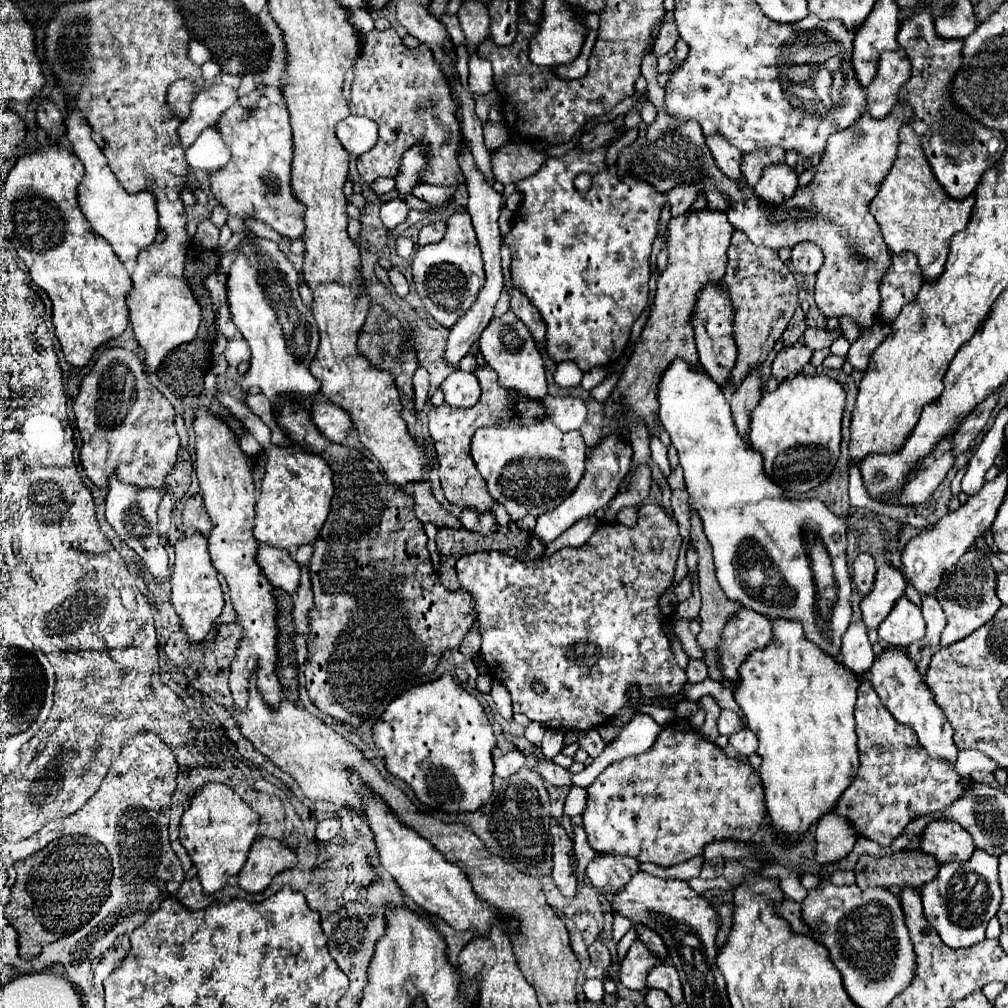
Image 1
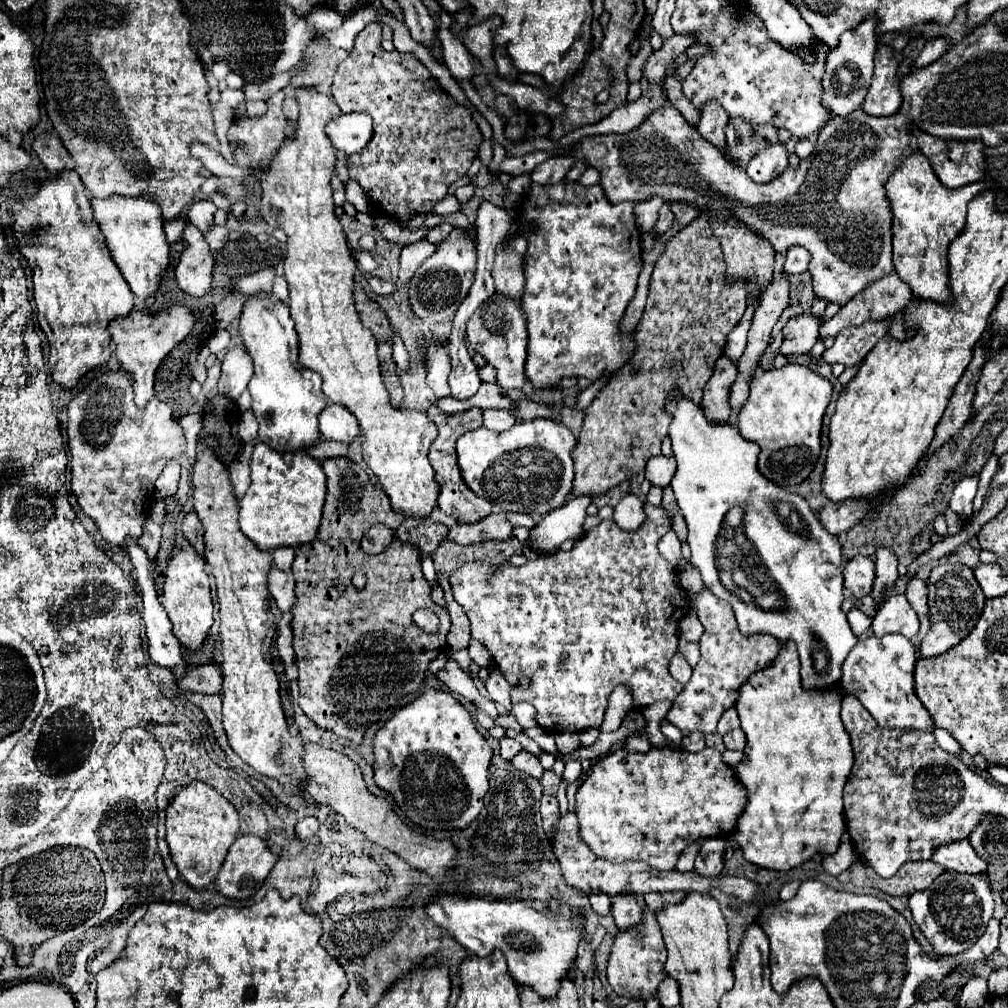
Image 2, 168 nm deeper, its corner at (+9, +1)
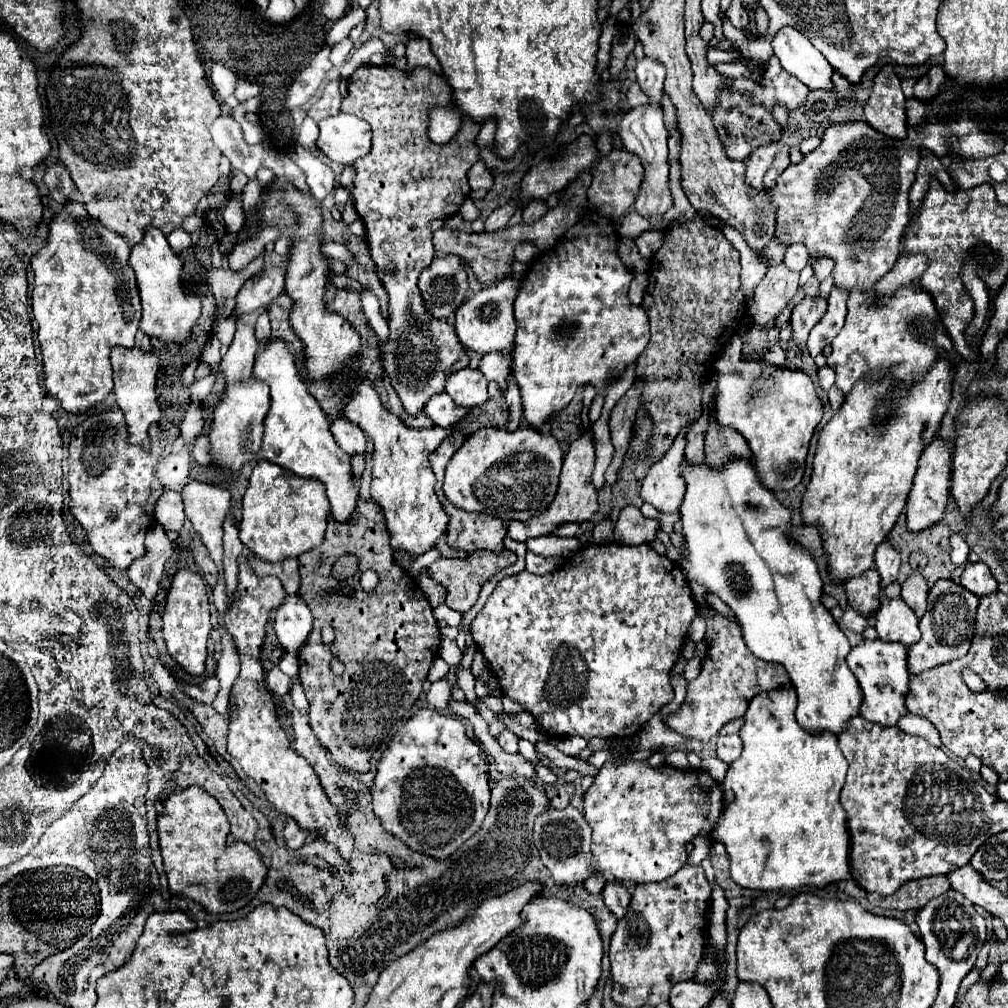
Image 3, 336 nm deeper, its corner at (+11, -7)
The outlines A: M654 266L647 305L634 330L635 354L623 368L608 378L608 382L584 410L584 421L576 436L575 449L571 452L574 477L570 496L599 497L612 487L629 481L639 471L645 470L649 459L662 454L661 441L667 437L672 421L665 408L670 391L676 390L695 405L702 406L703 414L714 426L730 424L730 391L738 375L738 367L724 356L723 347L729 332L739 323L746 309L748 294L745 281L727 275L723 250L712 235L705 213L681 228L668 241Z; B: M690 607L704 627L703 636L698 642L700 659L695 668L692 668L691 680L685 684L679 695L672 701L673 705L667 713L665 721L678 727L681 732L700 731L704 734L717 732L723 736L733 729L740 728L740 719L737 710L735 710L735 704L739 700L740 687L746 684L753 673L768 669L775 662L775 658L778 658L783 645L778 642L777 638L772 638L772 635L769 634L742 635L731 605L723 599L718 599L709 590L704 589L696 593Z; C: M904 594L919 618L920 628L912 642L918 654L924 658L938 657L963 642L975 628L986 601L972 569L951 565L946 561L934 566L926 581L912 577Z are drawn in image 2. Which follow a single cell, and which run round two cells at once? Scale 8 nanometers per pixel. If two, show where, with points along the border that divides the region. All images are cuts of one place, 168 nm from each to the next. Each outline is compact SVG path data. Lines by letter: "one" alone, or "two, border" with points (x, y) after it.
A: two, border (723, 356), (715, 362), (710, 377), (702, 388), (701, 405)
B: two, border (734, 707), (731, 706), (720, 717), (716, 724), (716, 731)
C: two, border (926, 581), (929, 627), (918, 648)

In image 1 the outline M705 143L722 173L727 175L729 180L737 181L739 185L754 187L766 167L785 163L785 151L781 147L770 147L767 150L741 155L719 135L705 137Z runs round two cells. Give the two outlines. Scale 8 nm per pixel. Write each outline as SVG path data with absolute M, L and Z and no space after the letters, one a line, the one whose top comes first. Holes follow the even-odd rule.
M719 135L705 137L705 143L722 173L727 175L729 180L747 186L747 180L744 179L741 169L743 155Z
M770 147L743 155L741 169L747 185L756 186L766 167L780 163L785 163L785 151L781 147Z

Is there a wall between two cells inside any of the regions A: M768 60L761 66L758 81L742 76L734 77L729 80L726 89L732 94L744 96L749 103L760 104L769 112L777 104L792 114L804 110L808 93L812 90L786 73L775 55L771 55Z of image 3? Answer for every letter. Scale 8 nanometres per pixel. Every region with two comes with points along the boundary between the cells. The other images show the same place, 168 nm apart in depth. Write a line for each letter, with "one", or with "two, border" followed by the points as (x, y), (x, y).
A: one

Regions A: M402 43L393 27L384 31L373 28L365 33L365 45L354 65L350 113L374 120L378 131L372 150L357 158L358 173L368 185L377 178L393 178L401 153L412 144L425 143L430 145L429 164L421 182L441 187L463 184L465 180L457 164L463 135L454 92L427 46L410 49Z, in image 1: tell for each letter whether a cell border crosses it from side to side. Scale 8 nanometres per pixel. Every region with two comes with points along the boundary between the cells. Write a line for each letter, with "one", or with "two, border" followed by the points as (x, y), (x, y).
A: one

